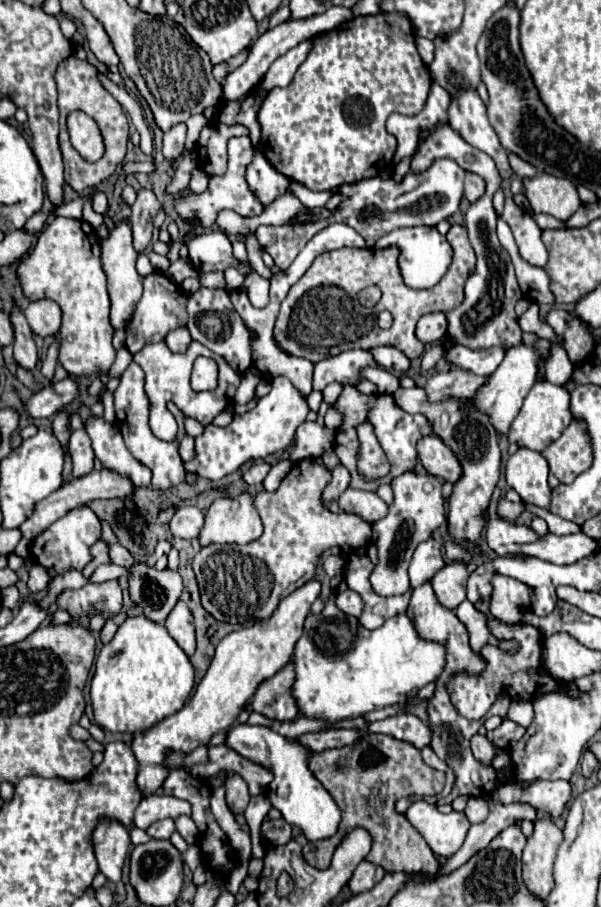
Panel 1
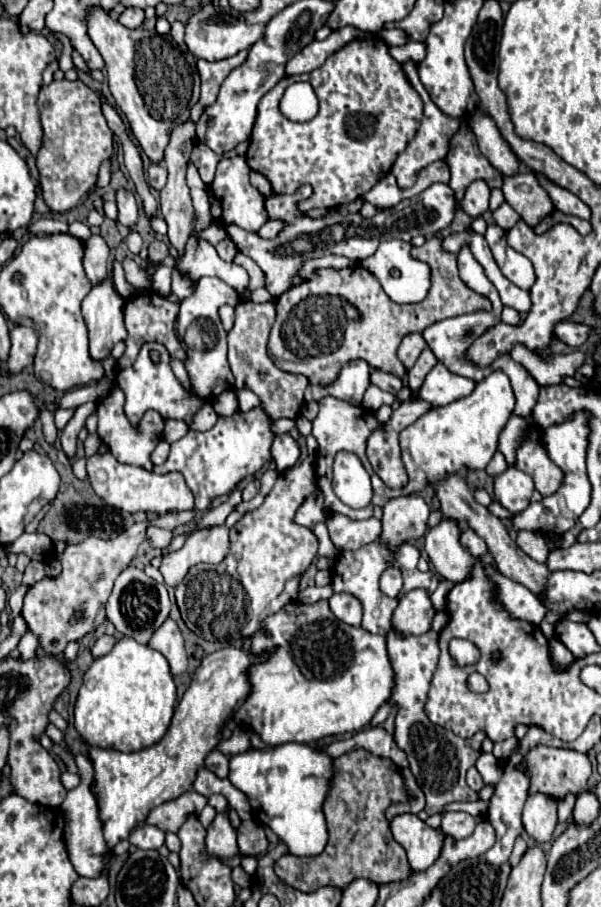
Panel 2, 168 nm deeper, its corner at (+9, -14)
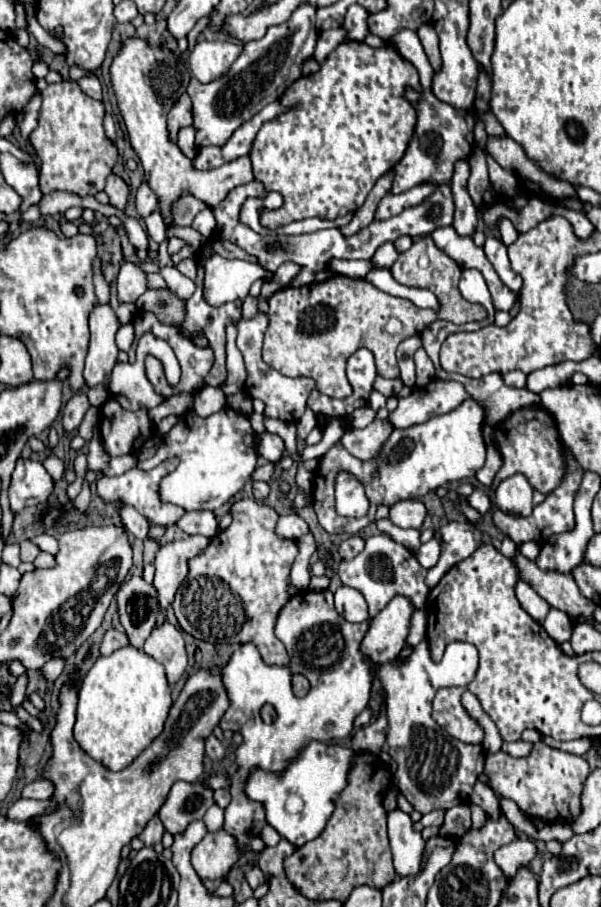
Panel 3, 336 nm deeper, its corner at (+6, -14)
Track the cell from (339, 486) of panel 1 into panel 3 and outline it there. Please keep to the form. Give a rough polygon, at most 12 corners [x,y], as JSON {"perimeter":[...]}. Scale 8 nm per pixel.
{"perimeter":[[296,514],[280,516],[278,538],[298,540],[308,532],[308,524]]}

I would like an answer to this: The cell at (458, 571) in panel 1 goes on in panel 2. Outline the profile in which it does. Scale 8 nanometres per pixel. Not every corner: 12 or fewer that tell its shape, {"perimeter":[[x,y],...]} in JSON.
{"perimeter":[[427,590],[399,600],[393,628],[403,634],[431,630],[435,608]]}

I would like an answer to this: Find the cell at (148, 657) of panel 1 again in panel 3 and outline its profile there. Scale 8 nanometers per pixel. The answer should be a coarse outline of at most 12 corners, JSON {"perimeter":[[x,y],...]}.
{"perimeter":[[124,646],[82,680],[74,740],[124,770],[162,732],[164,666]]}

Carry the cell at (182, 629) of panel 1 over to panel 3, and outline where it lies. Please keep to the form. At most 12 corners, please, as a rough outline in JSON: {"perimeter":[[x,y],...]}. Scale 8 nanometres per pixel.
{"perimeter":[[170,622],[152,630],[144,652],[164,664],[170,686],[186,670],[184,638]]}

